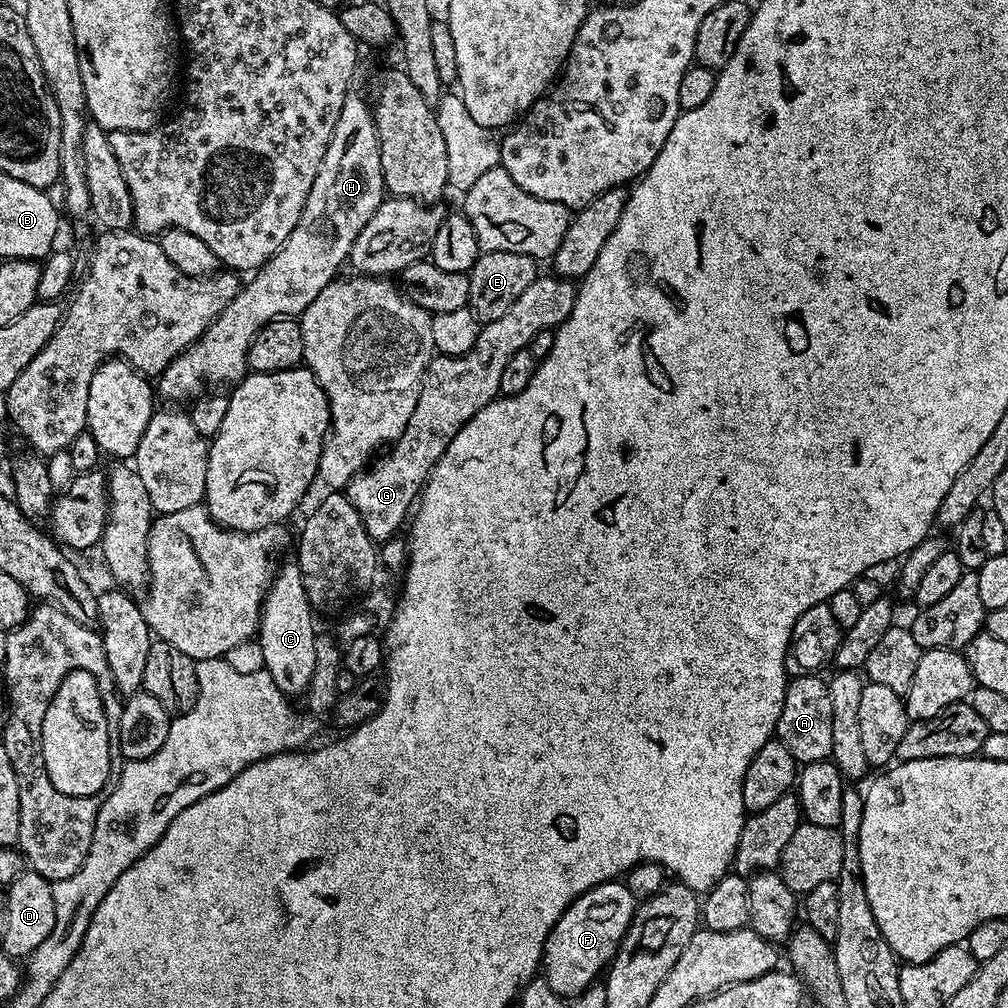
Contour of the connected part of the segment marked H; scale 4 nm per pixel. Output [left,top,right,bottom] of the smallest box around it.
[158,94,386,402]

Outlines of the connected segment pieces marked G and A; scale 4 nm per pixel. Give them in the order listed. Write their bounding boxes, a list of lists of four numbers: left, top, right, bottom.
[[346,274,577,541],[775,674,834,765]]

